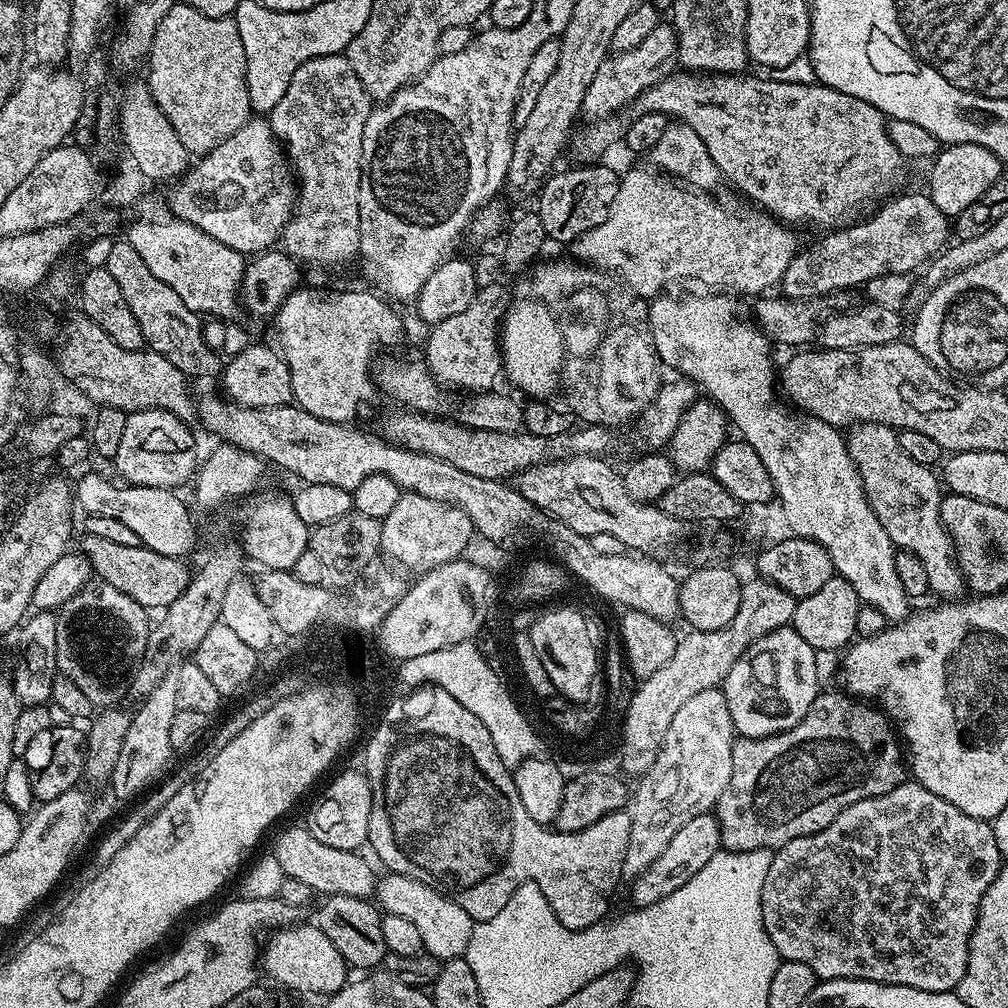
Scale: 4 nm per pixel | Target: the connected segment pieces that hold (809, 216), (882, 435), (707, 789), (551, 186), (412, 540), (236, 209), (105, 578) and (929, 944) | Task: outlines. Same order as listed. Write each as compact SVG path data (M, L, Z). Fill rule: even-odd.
M676 70L659 80L654 86L650 86L646 91L632 101L630 112L633 117L641 116L647 112L660 112L669 118L675 118L679 123L690 126L706 142L706 150L710 150L710 158L714 158L714 166L718 166L721 177L728 180L744 196L749 196L749 201L758 205L769 216L776 217L777 220L789 225L813 224L820 230L835 230L847 225L853 219L852 216L863 204L868 204L871 200L888 198L897 191L896 183L900 180L900 175L904 172L905 157L898 154L894 142L890 142L888 133L888 120L870 102L862 102L862 98L850 98L850 94L842 94L842 90L834 90L830 86L813 82L810 84L794 84L785 80L769 78L764 76L748 76L749 74L697 74L687 70Z
M864 423L855 425L847 433L846 443L848 453L862 478L862 486L874 514L878 514L878 522L882 522L882 530L890 534L890 542L895 544L902 552L914 554L922 566L926 566L926 582L928 591L934 597L944 602L952 602L963 597L966 592L964 575L960 572L960 566L956 563L956 550L952 546L952 539L944 528L940 517L940 501L942 499L942 480L936 476L929 465L922 462L914 462L906 450L902 450L900 437L897 429L886 426L882 423Z
M719 687L702 690L690 698L678 709L678 714L670 722L670 730L666 730L664 741L660 743L660 751L656 760L643 773L640 785L634 788L627 805L630 814L630 842L626 846L624 859L624 876L635 878L640 876L670 846L670 838L690 822L690 818L711 813L716 807L718 798L726 790L732 773L732 745L734 729L730 718L730 706L726 706L726 698Z
M588 162L576 167L580 168L568 168L565 172L549 175L538 193L538 211L548 240L561 240L564 246L571 245L582 234L594 230L594 226L606 222L620 185L621 173L607 168L604 162Z
M404 494L382 521L380 551L385 557L388 555L397 560L408 571L423 574L461 559L464 547L473 536L472 522L462 509L430 498Z
M249 118L241 128L234 130L214 150L203 153L200 160L191 165L183 176L171 185L166 207L177 220L185 220L198 226L210 238L218 238L236 252L259 254L269 251L272 244L284 235L284 227L292 216L292 210L298 195L289 161L282 151L281 141L272 133L271 123L264 118Z
M88 536L85 541L83 551L86 553L91 571L103 583L114 586L114 590L122 590L122 594L134 598L134 602L138 602L146 609L163 610L170 607L183 594L184 588L188 585L190 568L188 572L183 559L158 554L140 544L118 546L116 542L93 536Z
M905 782L890 790L890 794L866 798L862 802L854 802L854 806L846 806L846 810L842 810L842 814L838 814L830 826L818 830L813 836L794 838L794 842L786 842L786 846L775 849L766 882L762 882L762 922L781 961L806 962L806 966L810 966L810 970L814 970L821 981L869 980L879 984L910 986L914 990L927 992L951 992L962 982L962 974L966 974L968 947L982 894L986 894L1001 867L998 842L994 842L994 830L989 821L974 818L958 810L958 806L950 806L950 802L938 798L938 794L930 794L930 790L921 784Z

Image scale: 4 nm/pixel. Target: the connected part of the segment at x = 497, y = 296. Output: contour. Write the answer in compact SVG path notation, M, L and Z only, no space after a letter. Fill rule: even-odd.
M499 283L495 286L480 288L474 302L470 302L470 306L466 306L466 310L461 310L451 318L431 325L429 332L432 333L428 336L428 345L425 346L422 356L428 365L429 373L441 385L449 384L452 388L469 388L467 391L472 394L479 394L497 387L496 379L501 379L502 376L501 324L504 322L504 316L507 314L510 303L509 293L506 288L504 292L504 287L503 283Z

